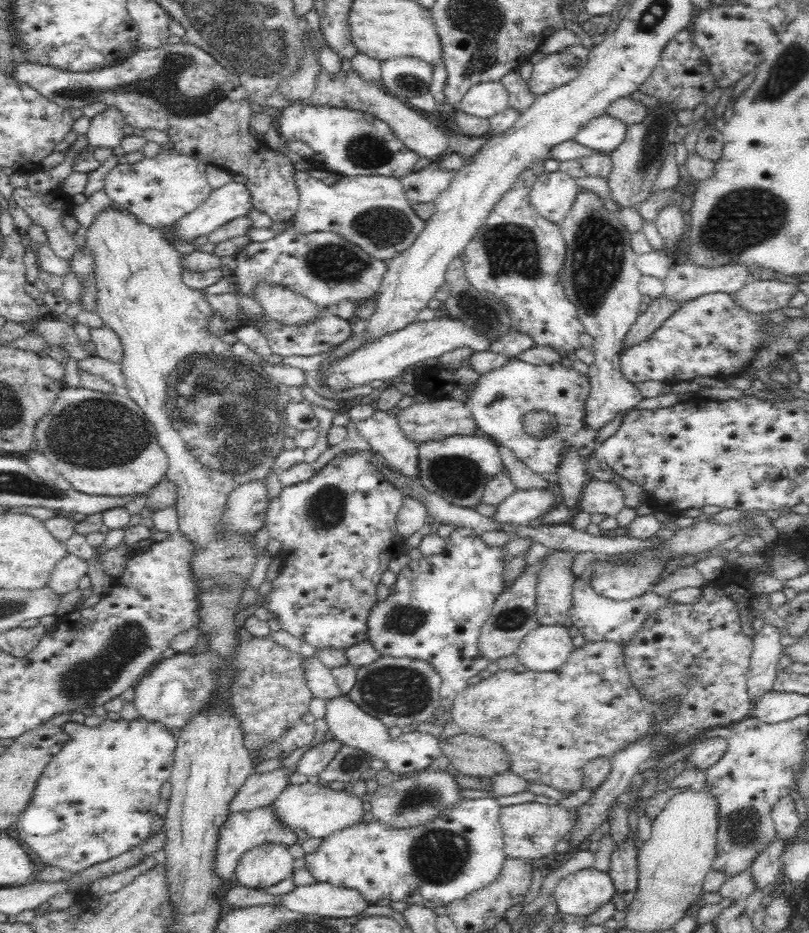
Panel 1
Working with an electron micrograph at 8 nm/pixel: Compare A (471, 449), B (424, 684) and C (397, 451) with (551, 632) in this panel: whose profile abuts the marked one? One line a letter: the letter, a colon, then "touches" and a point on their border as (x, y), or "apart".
A: apart
B: apart
C: apart

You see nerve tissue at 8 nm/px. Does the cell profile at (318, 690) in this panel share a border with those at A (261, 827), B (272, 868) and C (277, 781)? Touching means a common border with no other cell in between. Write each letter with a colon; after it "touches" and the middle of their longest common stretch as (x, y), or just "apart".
A: apart
B: apart
C: apart

